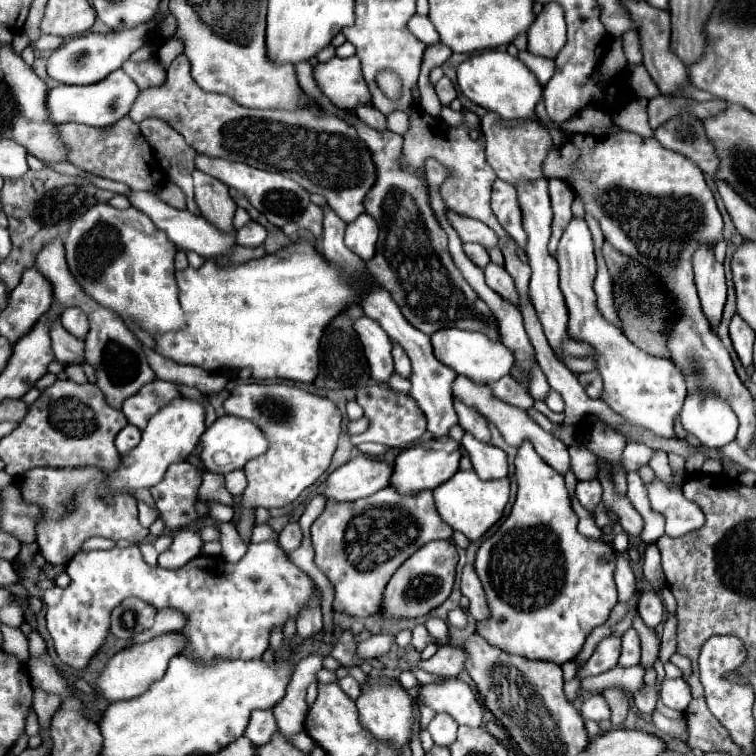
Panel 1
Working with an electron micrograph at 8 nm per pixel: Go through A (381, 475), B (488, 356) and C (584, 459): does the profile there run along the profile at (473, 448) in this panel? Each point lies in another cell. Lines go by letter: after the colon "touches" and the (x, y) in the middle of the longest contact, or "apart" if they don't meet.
A: apart
B: apart
C: apart

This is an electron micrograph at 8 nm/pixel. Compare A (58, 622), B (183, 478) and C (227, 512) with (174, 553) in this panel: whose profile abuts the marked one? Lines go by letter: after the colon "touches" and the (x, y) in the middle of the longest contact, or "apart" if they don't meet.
A: touches (176, 568)
B: touches (182, 528)
C: apart

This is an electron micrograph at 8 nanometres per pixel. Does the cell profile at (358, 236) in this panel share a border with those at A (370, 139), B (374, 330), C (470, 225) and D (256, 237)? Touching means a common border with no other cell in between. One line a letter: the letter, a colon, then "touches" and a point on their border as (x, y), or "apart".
A: touches (378, 233)
B: apart
C: apart
D: apart

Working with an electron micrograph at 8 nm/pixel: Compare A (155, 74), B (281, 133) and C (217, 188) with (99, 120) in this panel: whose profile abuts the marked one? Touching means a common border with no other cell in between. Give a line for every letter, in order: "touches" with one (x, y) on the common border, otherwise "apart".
A: touches (131, 78)
B: touches (133, 102)
C: apart

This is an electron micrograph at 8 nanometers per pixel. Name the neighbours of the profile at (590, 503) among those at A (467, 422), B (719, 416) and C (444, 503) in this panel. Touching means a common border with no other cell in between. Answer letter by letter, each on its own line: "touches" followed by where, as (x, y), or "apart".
A: apart
B: apart
C: apart

